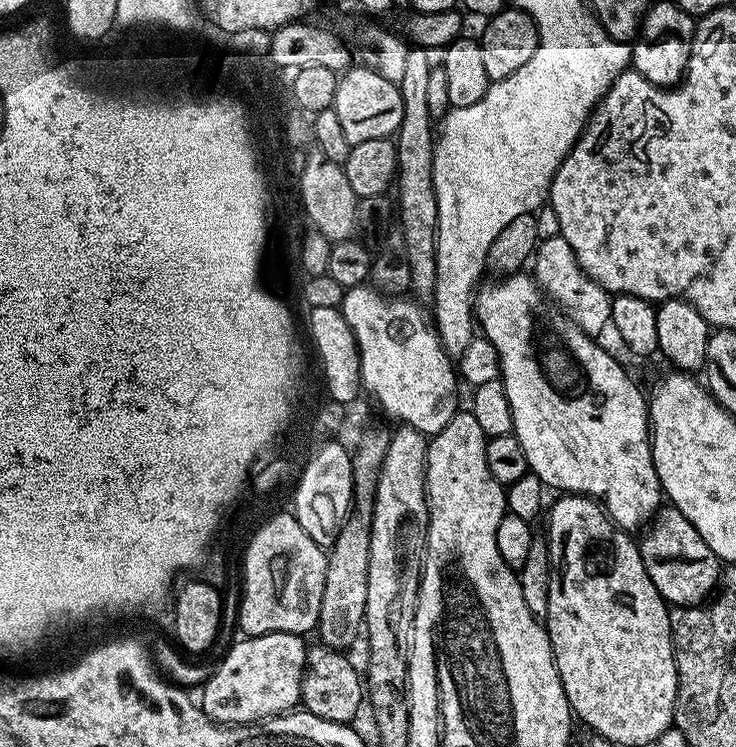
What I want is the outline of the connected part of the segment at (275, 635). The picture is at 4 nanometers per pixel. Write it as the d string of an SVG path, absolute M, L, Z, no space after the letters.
M271 632L270 634L262 634L261 636L249 636L247 638L240 638L240 641L229 650L224 656L224 661L220 665L211 669L211 676L204 681L200 700L198 696L199 707L203 708L204 713L216 724L255 724L268 720L272 716L280 716L283 712L293 711L300 704L300 683L304 677L304 662L306 659L306 643L304 644L305 637L295 632Z

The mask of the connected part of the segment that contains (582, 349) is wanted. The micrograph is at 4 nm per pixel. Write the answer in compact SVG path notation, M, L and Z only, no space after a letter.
M507 275L497 285L485 283L476 293L474 320L479 331L484 331L483 339L493 344L499 354L499 379L504 382L504 393L510 402L512 432L522 442L528 470L549 489L599 498L603 511L617 528L643 529L662 507L645 393L640 393L627 370L596 344L600 342L586 335L559 304L549 300L531 275L524 275Z

